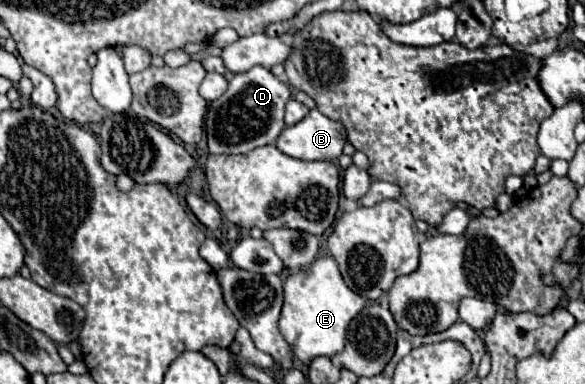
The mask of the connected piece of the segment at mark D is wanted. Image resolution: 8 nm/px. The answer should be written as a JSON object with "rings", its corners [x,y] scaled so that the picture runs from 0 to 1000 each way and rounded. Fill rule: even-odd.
{"rings":[[[432,174],[422,190],[405,190],[391,211],[391,232],[357,273],[350,310],[357,398],[422,398],[436,383],[467,372],[487,336],[484,299],[494,258],[494,227],[460,180]]]}

